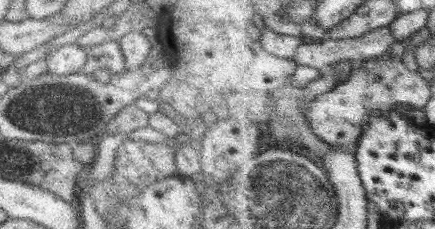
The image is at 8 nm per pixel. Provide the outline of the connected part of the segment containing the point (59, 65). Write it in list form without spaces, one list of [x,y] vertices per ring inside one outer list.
[[[64,44],[59,45],[48,57],[48,73],[58,76],[66,76],[79,73],[87,61],[87,51],[80,45]]]

